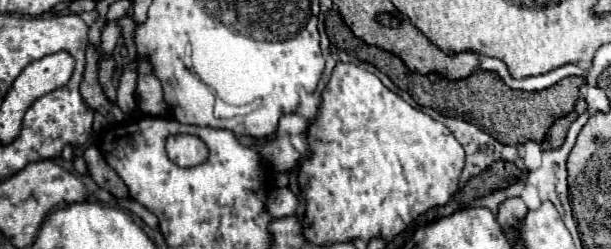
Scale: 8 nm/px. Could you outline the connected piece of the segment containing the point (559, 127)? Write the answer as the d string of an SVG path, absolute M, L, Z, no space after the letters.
M571 112L571 114L567 114L565 118L559 118L559 120L553 124L553 128L551 128L551 134L549 134L549 140L551 140L553 144L551 144L549 148L561 146L561 140L565 138L565 132L567 132L569 124L571 124L575 118L577 118L577 112Z

